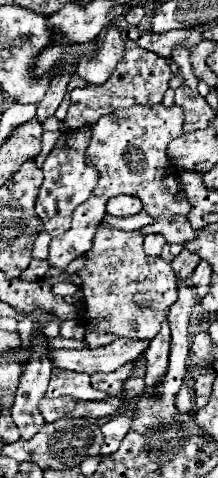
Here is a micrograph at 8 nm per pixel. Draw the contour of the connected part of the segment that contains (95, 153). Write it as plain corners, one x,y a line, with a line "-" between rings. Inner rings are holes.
136,104
132,108
114,110
112,114
102,116
92,126
92,140
86,150
86,156
88,162
98,168
100,178
92,196
84,204
80,204
72,214
70,230
60,238
52,238
50,256
48,256
48,262
52,266
64,268
68,266
70,260
92,248
96,226
102,222
106,214
106,202
112,196
118,194
138,196
144,204
144,210
148,210
156,220
168,218
172,214
188,216
190,204
182,188
178,186
176,176
172,176
172,166
166,158
166,146
176,136
182,136
182,124
184,124
184,112
176,104
172,106

